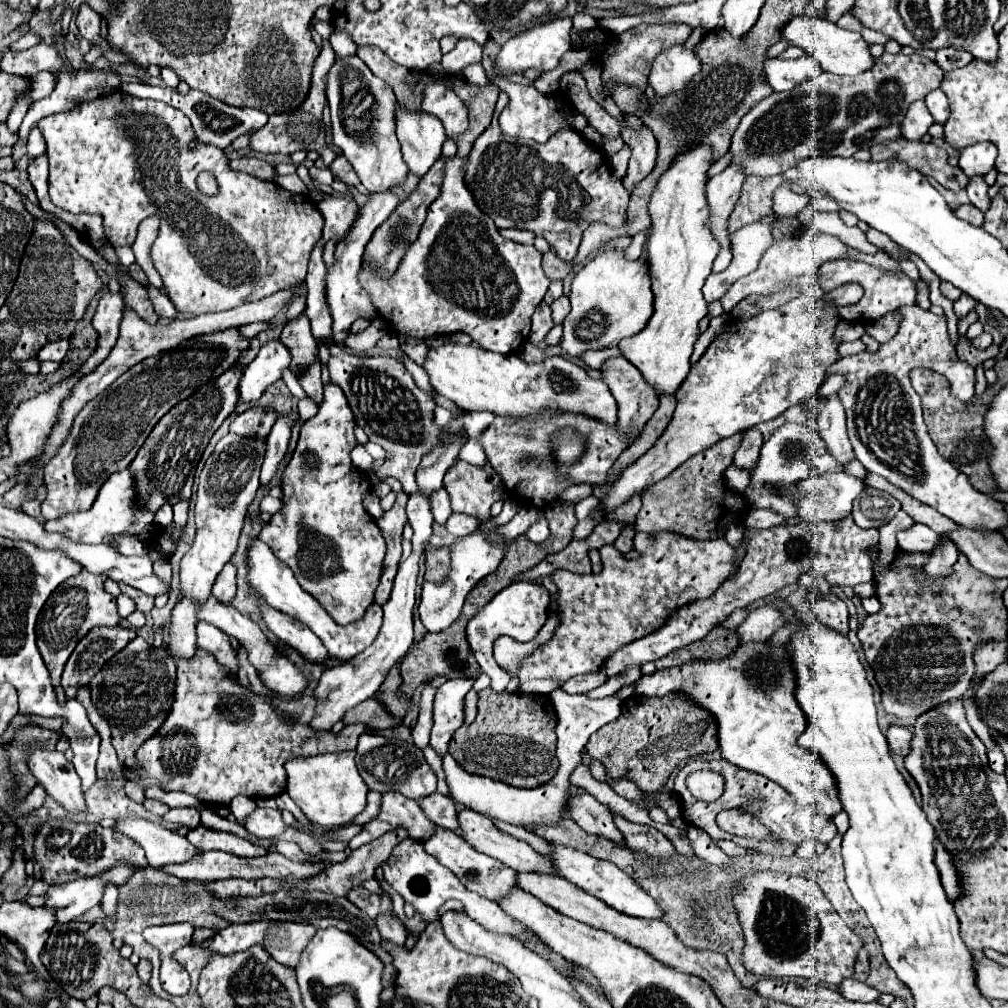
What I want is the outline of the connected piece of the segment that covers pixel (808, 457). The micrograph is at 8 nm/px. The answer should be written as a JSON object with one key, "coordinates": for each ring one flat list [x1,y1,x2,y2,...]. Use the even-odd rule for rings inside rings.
{"coordinates":[[784,424,782,428,778,428,770,436,768,442,764,442,758,464,750,472,752,482,744,490,744,496,756,508,758,506,760,508,768,506,772,510,778,510,778,514,794,518,794,504,790,502,790,498,782,496,780,492,774,492,772,486,782,486,784,488,792,482,800,482,802,478,818,476,818,474,824,474,824,472,840,472,840,470,844,470,844,468,838,466,838,462,834,462,834,458,830,458,822,438,818,438,818,432,812,432,812,430,804,428,802,424]]}

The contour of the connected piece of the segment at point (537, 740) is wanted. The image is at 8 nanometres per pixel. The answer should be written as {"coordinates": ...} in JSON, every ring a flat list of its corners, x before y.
{"coordinates":[[490,686,478,692,478,716,474,726,460,726,454,732,450,740,452,758,470,774,506,782,514,788,536,788,548,784,558,768,554,732,556,718,554,706,550,706,550,698,514,698,514,694,508,692,500,693,500,698,497,698,497,693]]}

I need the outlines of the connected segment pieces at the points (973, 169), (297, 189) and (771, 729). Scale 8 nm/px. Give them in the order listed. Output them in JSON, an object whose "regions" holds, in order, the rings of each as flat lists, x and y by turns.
{"regions":[[[978,142,960,150,960,168,966,176,986,176,994,168,996,146,990,142]],[[288,174,288,176,278,176,276,182,286,188,292,194,306,194,306,184,298,178,298,174]],[[748,642,748,644,740,644,738,650,726,660,718,660,718,662,696,660,680,668,656,670,650,676,642,676,638,680,636,694,644,694,644,696,666,696,668,692,686,694,698,706,710,710,716,716,722,758,730,760,730,764,736,764,744,770,750,770,750,772,756,772,774,780,800,806,814,804,816,812,832,818,842,810,842,802,838,798,838,786,836,786,834,774,822,762,822,756,798,744,798,736,806,730,806,716,802,714,802,710,798,710,798,704,794,702,794,686,796,686,794,672,792,672,790,658,784,646,774,648,774,658,772,658,772,648,768,642,756,642,756,644]]]}

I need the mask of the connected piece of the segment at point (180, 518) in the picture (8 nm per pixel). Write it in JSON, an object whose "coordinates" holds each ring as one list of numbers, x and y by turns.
{"coordinates":[[180,500,178,504,174,504,174,522,176,522,176,526,184,526,186,524,188,506,190,506,190,500]]}

